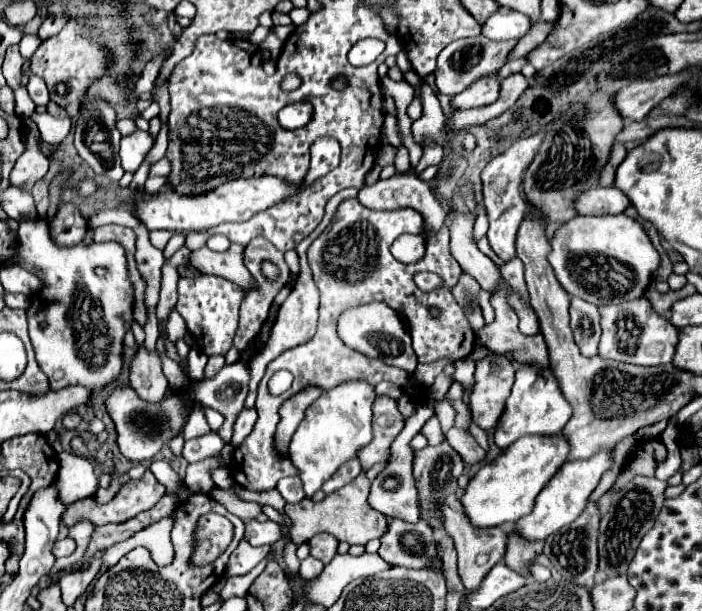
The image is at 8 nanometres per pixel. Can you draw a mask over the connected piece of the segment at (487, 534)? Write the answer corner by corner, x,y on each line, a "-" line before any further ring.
456,495
446,497
444,505
442,505
442,519
444,519
444,529
446,533
452,537
456,551
458,551
458,573
462,577
462,583
466,589
476,589
484,575
504,559
506,553
506,533
500,527
492,527
492,529
474,529
468,521
468,517
464,517
464,507
460,505

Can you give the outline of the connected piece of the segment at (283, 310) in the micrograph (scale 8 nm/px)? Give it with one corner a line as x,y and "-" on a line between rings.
350,187
350,189
344,189
344,191
336,193
336,195
328,201
326,213
324,213
324,219
320,221
320,225
318,225
308,237
304,237
304,239
294,247
294,251
298,253
300,273
298,273
298,277
296,277
296,283
294,283
290,295
286,297
286,301
284,301
284,303
280,305
280,309
278,309
278,317
276,317
276,321
274,321
274,325
272,325
272,331
270,331
268,341
266,341
266,343
250,357
250,361
248,361
250,383
248,383
248,397
246,397
246,401
244,401
244,407
252,407
252,405
254,405
254,401
256,401
256,389
258,389
258,383
260,383
264,371
266,371
266,365
268,365
272,359
276,359
280,353
284,353
286,349
292,349
294,345
302,345
302,343
306,343
306,341
310,341
310,339
314,337
316,325
318,325
318,297
320,297
320,295
318,295
316,283
312,281
312,271
310,271
308,261
306,261
306,249
308,249
310,243
330,225
334,213
336,213
336,209
338,209
338,205
340,205
344,199
350,199
350,197
356,197
356,195
358,195
358,189
356,189
356,187

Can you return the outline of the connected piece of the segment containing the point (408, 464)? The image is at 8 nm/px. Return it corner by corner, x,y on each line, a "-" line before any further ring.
422,399
416,407
416,413
412,417
406,419
404,429
400,431
400,435
394,439
392,443
392,459
386,465
386,469
372,481
370,487
370,497
368,503
372,509
376,509
378,513
386,515
386,517
396,517
408,523
418,523
420,521
420,509
418,509
418,491
416,491
416,483
412,477
412,449
410,449
410,439
422,429
422,425
434,415
434,401
432,399

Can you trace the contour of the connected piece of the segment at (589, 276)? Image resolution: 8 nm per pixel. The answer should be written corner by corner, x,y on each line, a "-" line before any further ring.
624,213
602,217
578,215
554,233
550,245
552,253
548,255
548,263
558,283
568,295
580,297
592,305
610,305
642,297
660,265
660,255
646,229

